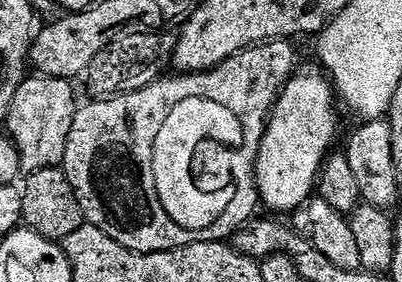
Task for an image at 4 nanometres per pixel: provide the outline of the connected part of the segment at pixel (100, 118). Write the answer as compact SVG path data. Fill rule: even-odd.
M288 39L266 41L239 52L209 71L177 73L174 79L162 77L138 91L127 91L112 99L89 101L86 107L85 104L78 106L67 137L63 170L67 181L71 181L71 189L75 189L75 197L79 197L86 224L103 229L111 241L119 241L119 245L139 253L174 251L196 243L232 240L238 229L258 214L257 154L265 127L273 114L273 106L299 67L293 45ZM195 99L203 99L213 105L217 103L223 109L233 109L241 123L247 125L251 153L247 185L233 199L231 211L213 229L201 231L197 237L181 231L163 213L163 195L159 191L159 183L153 181L157 133L183 103Z

